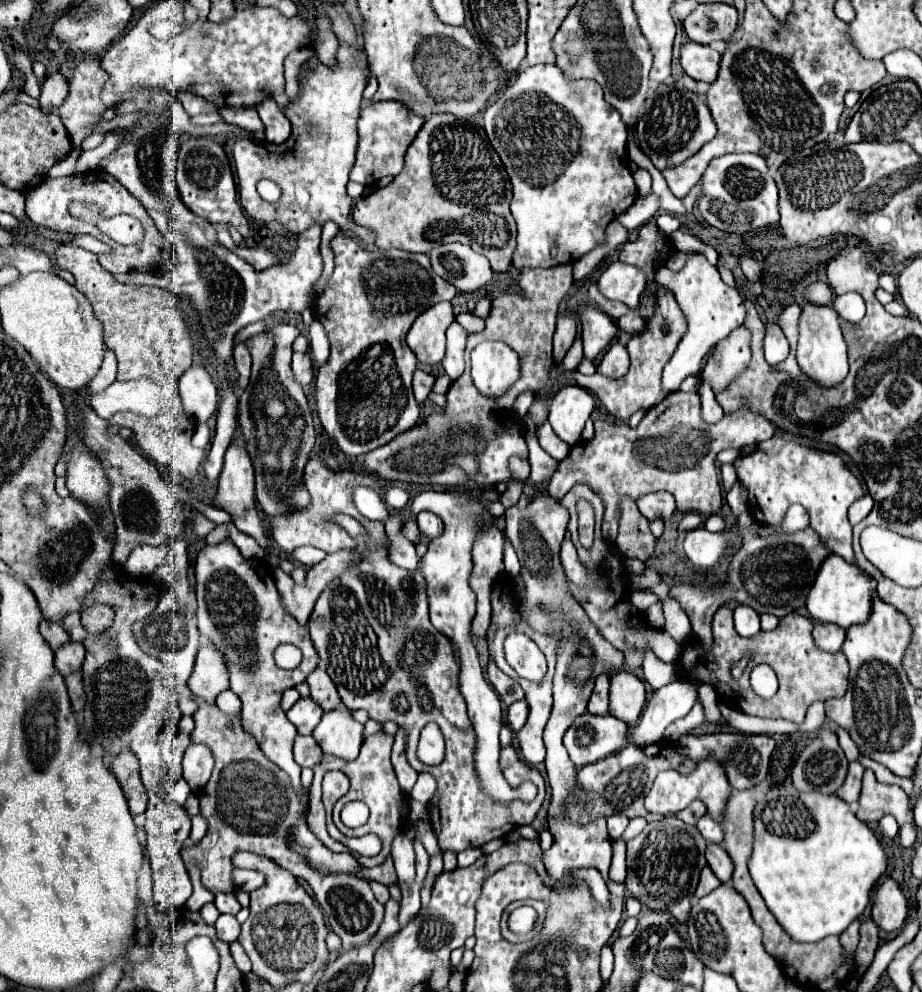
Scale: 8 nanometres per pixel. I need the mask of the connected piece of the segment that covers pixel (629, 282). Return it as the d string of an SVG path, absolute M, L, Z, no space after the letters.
M615 261L599 277L599 291L615 301L623 301L629 307L637 307L639 295L645 289L645 271L639 267Z

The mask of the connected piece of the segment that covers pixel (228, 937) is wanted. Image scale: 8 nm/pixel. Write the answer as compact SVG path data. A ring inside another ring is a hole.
M219 915L215 929L217 929L217 937L225 943L233 943L239 937L239 921L235 919L235 915Z

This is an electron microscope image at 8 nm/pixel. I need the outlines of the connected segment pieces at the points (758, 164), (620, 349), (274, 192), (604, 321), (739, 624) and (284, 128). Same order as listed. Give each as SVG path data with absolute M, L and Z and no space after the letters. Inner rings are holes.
M731 153L713 159L701 179L701 187L703 197L699 199L699 213L709 225L721 231L743 235L767 225L775 227L779 223L777 185L761 155Z
M613 343L607 349L607 353L603 355L603 359L597 367L597 373L611 377L611 379L621 379L627 373L627 369L629 369L629 355L627 355L625 345Z
M261 181L261 183L257 185L257 191L259 191L259 195L261 195L265 201L279 201L279 195L281 195L279 187L277 187L273 181Z
M581 305L577 315L579 315L581 327L583 327L581 337L583 337L585 357L593 361L599 353L603 353L607 349L607 345L615 339L619 329L617 329L615 321L595 305Z
M739 605L735 609L735 629L741 637L755 637L761 631L757 611L747 605Z
M265 99L259 107L257 113L261 117L261 121L265 123L265 135L267 135L267 143L283 143L287 141L287 137L291 135L291 123L285 117L283 109L279 109L279 105L273 99Z

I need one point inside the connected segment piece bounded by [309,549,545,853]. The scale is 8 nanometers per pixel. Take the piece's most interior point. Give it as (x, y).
(362, 626)

